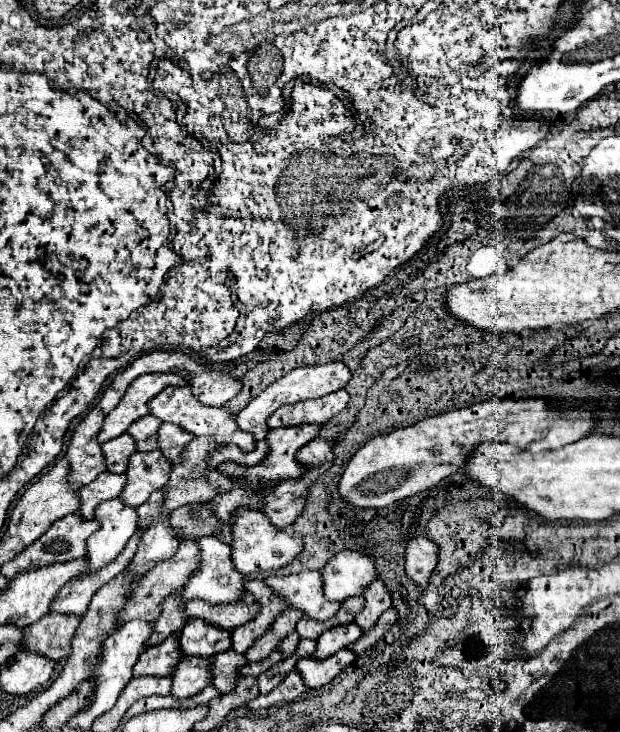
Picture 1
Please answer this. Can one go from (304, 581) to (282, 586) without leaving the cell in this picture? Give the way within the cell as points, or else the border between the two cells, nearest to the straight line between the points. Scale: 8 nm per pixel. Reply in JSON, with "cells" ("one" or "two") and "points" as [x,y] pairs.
{"cells":"one","points":[[293,584]]}

